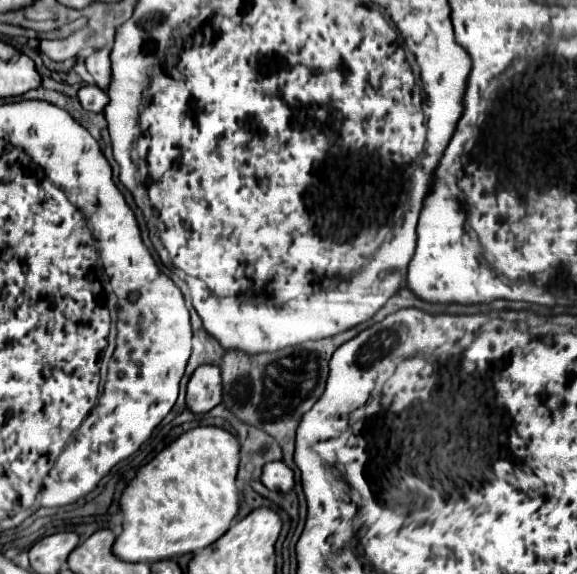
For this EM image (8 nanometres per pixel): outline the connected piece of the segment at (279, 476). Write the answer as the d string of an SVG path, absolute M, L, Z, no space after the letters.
M273 461L263 469L263 485L275 491L291 491L295 487L295 475L283 461Z

